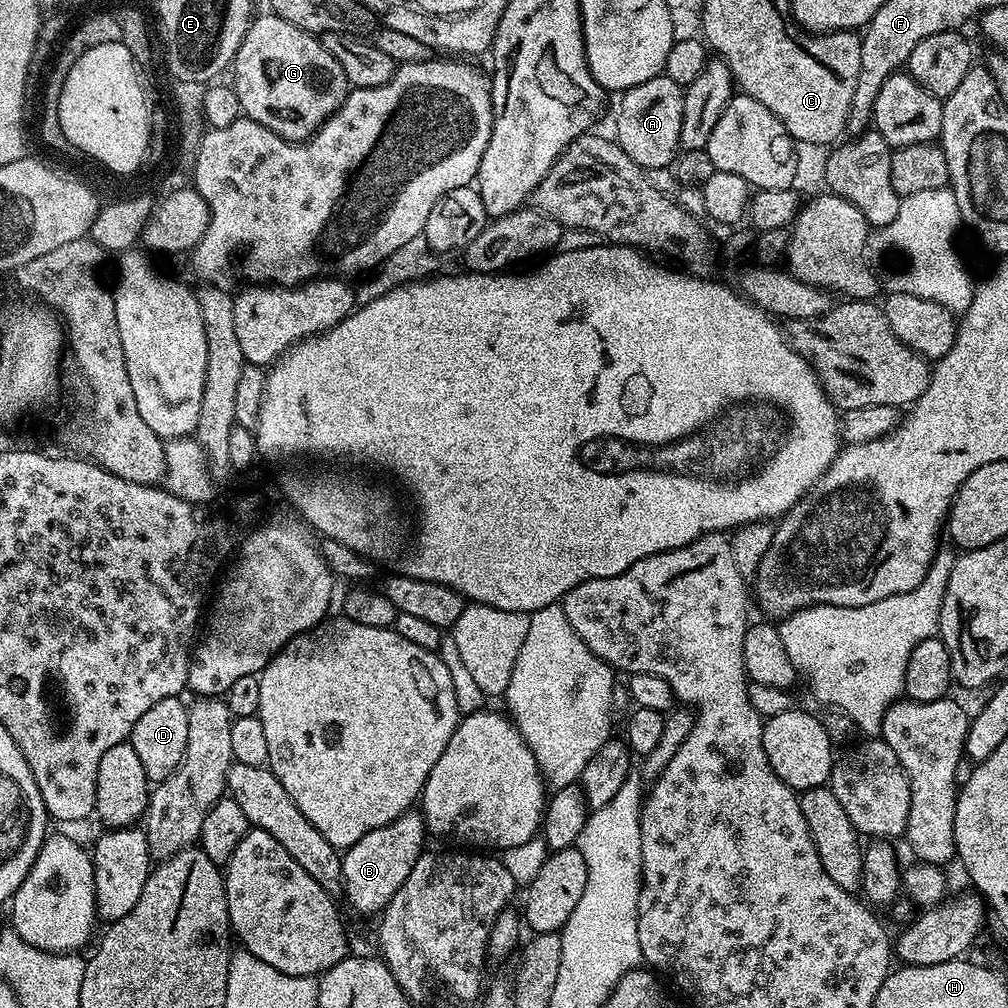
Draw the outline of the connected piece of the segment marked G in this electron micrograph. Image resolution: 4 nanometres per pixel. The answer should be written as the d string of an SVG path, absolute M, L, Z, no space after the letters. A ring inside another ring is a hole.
M257 15L248 25L248 33L230 72L236 75L234 87L241 113L258 122L284 140L307 140L344 105L350 85L342 66L334 62L313 33L302 30L281 16Z

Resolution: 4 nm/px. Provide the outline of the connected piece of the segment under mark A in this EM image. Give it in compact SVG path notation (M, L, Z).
M659 74L619 97L614 139L638 167L645 170L666 168L676 160L681 151L679 131L682 129L684 91L681 84Z

